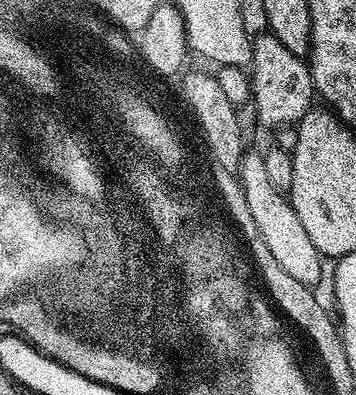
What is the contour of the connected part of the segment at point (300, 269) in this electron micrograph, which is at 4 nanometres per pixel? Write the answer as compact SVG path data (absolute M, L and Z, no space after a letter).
M249 151L244 154L239 180L243 195L247 199L247 207L259 226L256 236L264 239L271 251L271 256L279 262L279 267L283 267L283 271L287 271L287 275L291 275L291 279L295 279L295 283L312 287L319 279L322 255L315 247L315 243L311 243L303 223L299 223L299 215L295 215L295 207L289 202L288 196L275 191L263 167L263 156L260 152Z

